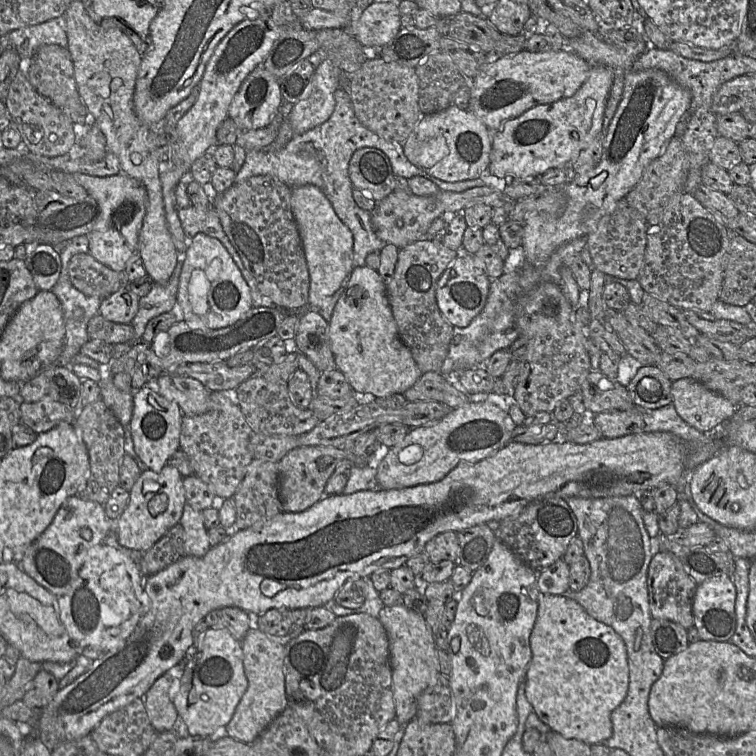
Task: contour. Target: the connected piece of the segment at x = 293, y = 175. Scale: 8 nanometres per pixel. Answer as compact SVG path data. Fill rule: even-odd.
M343 87L335 91L335 101L334 111L327 121L303 134L295 135L283 148L248 150L242 167L235 175L234 183L240 183L252 176L274 176L290 188L303 185L318 187L331 203L338 218L353 235L353 267L364 266L369 253L380 252L386 245L386 242L378 238L373 229L370 212L358 207L353 198L349 162L356 150L365 147L380 149L389 158L394 176L398 175L406 179L423 176L443 191L462 192L485 186L481 178L445 182L427 174L407 159L400 142L386 140L359 122L350 96Z

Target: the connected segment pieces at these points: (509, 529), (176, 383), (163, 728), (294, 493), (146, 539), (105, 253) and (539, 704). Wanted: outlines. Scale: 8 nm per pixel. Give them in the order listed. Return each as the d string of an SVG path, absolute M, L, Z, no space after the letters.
M546 496L528 504L521 512L500 522L496 537L526 566L540 572L562 559L570 541L578 534L578 523L565 499Z
M162 374L145 386L168 401L176 402L184 416L203 414L209 409L211 391L194 378Z
M164 674L142 698L148 718L157 733L175 731L179 725L179 715L170 697L171 687L172 677Z
M302 446L289 451L278 463L279 497L283 512L303 512L320 501L324 496L324 488L328 479L336 466L347 457L344 450L326 446Z
M165 465L160 473L144 471L133 485L129 497L128 506L114 523L114 528L118 542L123 547L145 553L173 526L180 523L186 504L183 476L170 465Z
M120 172L116 175L97 177L83 173L72 174L89 195L97 202L99 215L87 234L89 254L113 271L124 271L129 261L139 252L139 232L147 208L147 193L142 183Z
M567 595L540 596L530 634L532 659L525 676L525 695L538 718L566 739L600 744L613 734L612 712L624 701L629 686L627 651L623 639L609 625L591 617Z

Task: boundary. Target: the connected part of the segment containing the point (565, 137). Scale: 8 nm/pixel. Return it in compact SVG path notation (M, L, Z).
M591 65L591 71L579 90L571 97L553 103L537 105L504 122L491 140L488 172L498 178L537 176L548 169L567 167L578 152L599 134L613 72L601 65Z

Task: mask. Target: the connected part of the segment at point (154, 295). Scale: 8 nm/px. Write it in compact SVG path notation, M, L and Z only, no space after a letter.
M178 253L177 264L169 281L165 285L154 283L150 292L146 296L139 298L139 309L134 319L131 322L131 325L134 328L134 340L132 343L118 343L118 344L133 344L135 342L140 342L148 322L154 317L159 316L163 313L170 312L173 309L173 307L177 303L179 277L183 267L184 259L185 259L185 253L184 254Z

